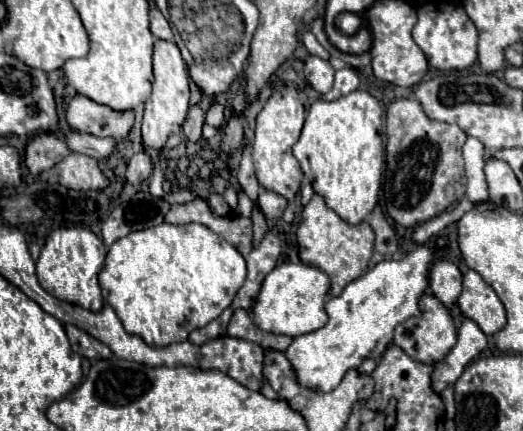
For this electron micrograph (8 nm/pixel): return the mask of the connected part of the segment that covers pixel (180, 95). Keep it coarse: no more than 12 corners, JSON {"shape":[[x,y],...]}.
{"shape":[[155,41],[141,131],[161,149],[181,131],[189,73],[175,41]]}

